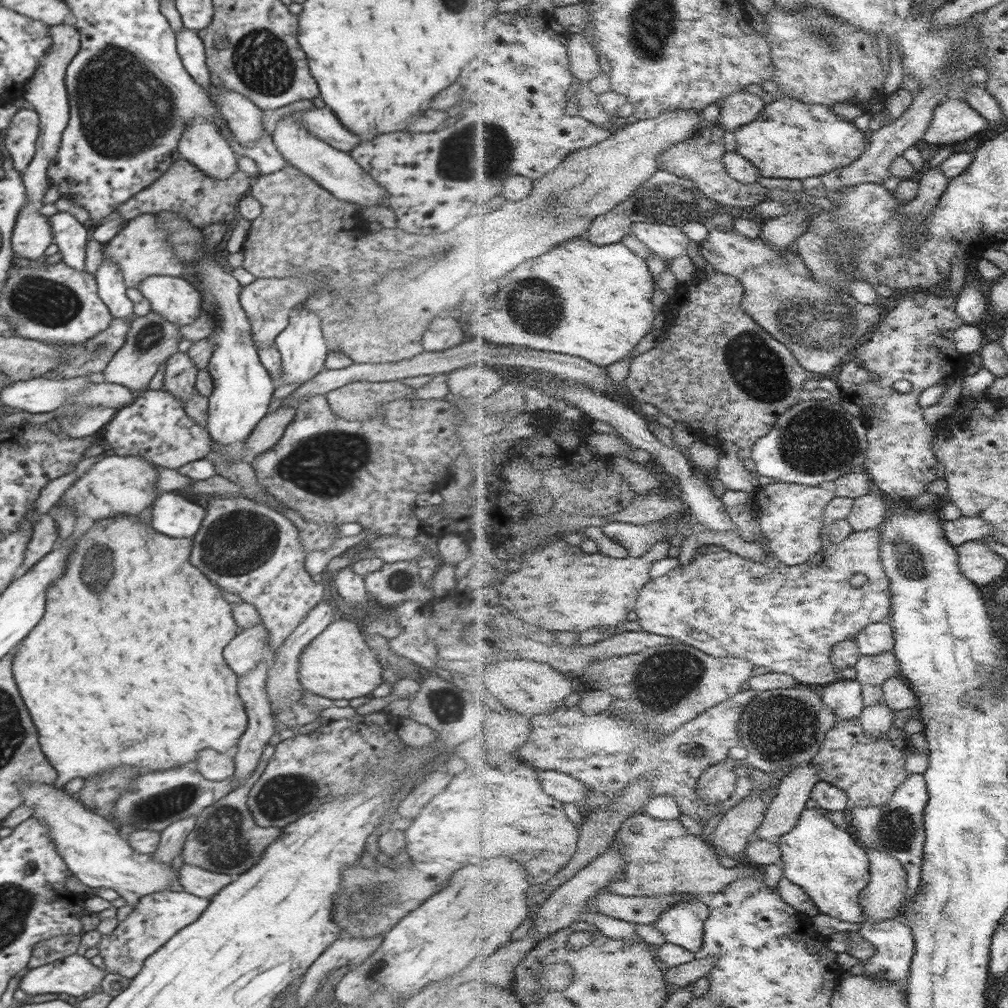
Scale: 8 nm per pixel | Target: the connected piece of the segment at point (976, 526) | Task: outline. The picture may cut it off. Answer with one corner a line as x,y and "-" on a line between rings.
962,515
958,520
945,520
944,529
946,537
954,547
964,544
970,540
980,540
991,534
992,525
978,516

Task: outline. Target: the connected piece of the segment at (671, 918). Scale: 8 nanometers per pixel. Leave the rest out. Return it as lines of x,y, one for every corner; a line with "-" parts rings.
686,895
679,903
671,906
656,922
656,927
665,936
667,942
671,942
688,948
692,952
698,952
705,943
706,925
711,917
711,906
698,900
696,897

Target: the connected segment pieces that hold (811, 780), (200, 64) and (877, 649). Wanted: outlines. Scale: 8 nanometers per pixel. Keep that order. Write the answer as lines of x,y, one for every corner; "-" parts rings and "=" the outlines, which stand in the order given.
804,764
791,773
784,778
783,786
771,802
766,818
756,832
757,838
777,841
791,833
813,799
814,788
823,782
818,765
=
181,28
176,32
176,46
183,67
190,73
196,84
207,88
211,84
211,75
206,64
203,40
197,31
=
892,617
866,627
858,634
856,640
863,655
874,656
894,652
896,636

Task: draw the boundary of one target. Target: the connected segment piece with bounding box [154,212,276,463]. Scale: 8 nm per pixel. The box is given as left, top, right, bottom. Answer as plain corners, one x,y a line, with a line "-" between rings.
160,212
154,215
158,218
160,229
170,233
168,241
175,255
188,268
181,277
202,293
202,314
215,318
213,331
206,338
213,342
213,356
209,358
207,366
213,380
207,412
211,448
224,453
231,463
246,460
246,440
260,419
268,413
276,381
260,362
251,322
239,302
240,283
227,271
224,252
205,256
201,251
204,234
191,224
190,219
180,212

